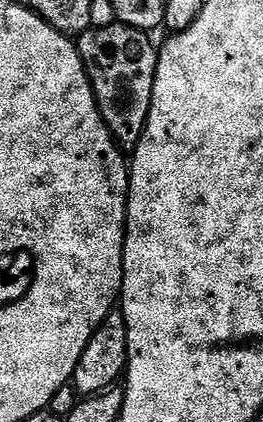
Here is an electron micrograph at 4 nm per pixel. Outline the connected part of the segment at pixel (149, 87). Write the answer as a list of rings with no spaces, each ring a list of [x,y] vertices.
[[[126,26],[114,27],[105,29],[99,36],[100,46],[107,51],[107,65],[104,66],[99,80],[97,76],[97,92],[101,97],[103,118],[107,121],[112,136],[120,145],[134,146],[139,143],[143,127],[151,115],[159,54],[156,45],[151,45],[152,37],[148,33]]]

